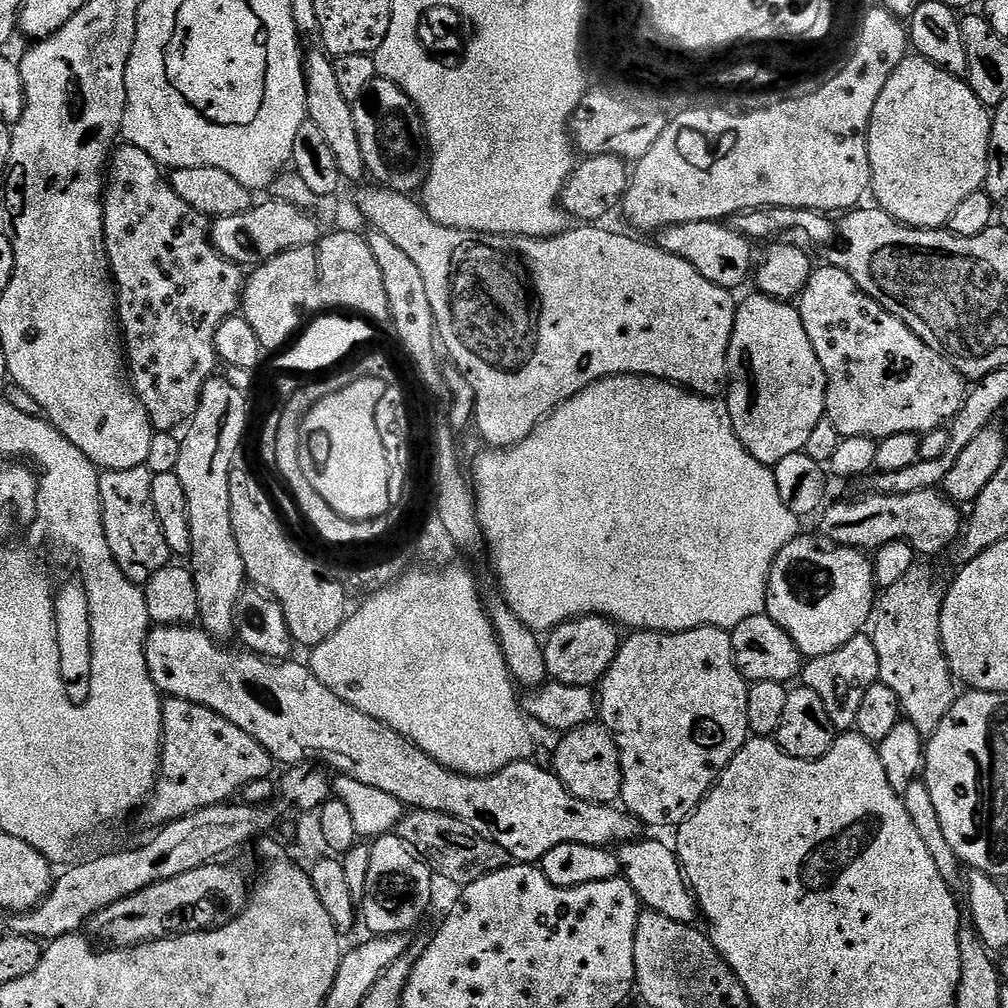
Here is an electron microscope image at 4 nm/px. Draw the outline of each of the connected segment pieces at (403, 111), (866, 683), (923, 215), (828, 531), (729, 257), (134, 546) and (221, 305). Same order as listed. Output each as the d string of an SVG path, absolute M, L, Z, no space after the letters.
M376 79L366 86L366 91L358 102L352 104L354 114L354 126L358 130L358 143L362 146L362 158L368 167L367 175L373 176L377 185L391 188L394 192L412 194L423 189L424 180L428 176L428 165L430 163L430 153L428 150L428 136L424 133L424 123L420 117L420 111L416 109L413 97L389 80Z
M868 634L850 638L846 646L838 646L838 650L830 650L830 654L811 657L802 668L803 687L814 690L814 694L826 702L826 714L830 714L830 722L840 734L855 729L862 698L879 679L878 650L874 650L874 642Z
M909 54L903 62L890 74L890 82L882 86L882 94L878 94L878 102L874 102L874 114L870 114L870 126L868 127L868 149L870 150L870 174L872 186L871 199L886 214L890 214L900 224L911 228L944 228L948 223L950 214L954 214L959 204L970 194L981 191L984 187L984 179L987 174L987 154L990 147L992 118L989 109L975 96L974 90L968 84L967 79L952 76L946 70L942 70L936 64L930 63L925 56Z
M931 488L918 490L918 494L871 495L864 496L861 500L848 500L845 504L829 503L819 517L819 535L830 544L841 544L847 548L861 550L875 550L886 546L886 542L905 540L924 558L940 556L948 547L949 551L959 541L962 512L943 491Z
M703 220L702 222L686 222L669 228L661 228L658 233L658 246L662 250L690 262L690 266L694 266L694 270L698 270L698 274L702 274L702 278L710 278L710 282L729 290L736 290L736 287L747 276L749 279L754 272L753 241L738 234L724 222Z
M146 466L105 471L100 477L100 505L104 511L102 522L106 542L110 542L110 554L114 554L118 570L122 570L130 582L141 586L173 559L170 546L166 546L166 534L162 534L158 514L154 514L152 477L151 470Z
M127 142L113 151L106 169L104 245L116 285L118 323L132 391L142 402L155 431L179 429L180 423L191 421L206 382L217 375L218 326L241 311L245 269L218 254L212 245L209 217L182 202L154 158Z

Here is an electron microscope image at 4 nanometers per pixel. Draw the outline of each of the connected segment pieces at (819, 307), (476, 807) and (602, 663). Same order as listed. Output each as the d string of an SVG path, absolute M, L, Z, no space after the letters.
M831 266L817 267L798 297L798 307L806 338L810 338L810 346L814 346L826 374L826 419L834 422L841 438L865 436L879 442L894 434L923 434L945 427L960 413L966 395L964 375L954 370L942 354L930 350L910 326L867 296L850 274Z
M196 626L153 627L144 647L148 673L160 693L168 698L182 698L186 702L206 706L214 710L214 714L226 718L226 722L234 722L238 730L246 730L254 742L261 744L277 765L295 766L315 762L333 773L341 772L341 777L374 790L382 790L382 794L390 794L390 798L398 798L405 809L441 812L461 819L486 839L502 846L513 861L538 862L546 853L554 850L554 846L570 842L606 848L627 844L641 835L642 825L631 812L620 806L586 802L570 794L564 783L556 777L555 771L547 767L539 768L536 762L520 760L493 776L462 776L434 762L430 754L398 734L398 730L390 730L390 726L378 722L378 718L370 718L370 714L338 698L338 694L330 691L312 673L307 663L273 662L247 650L239 651L231 652L228 646L213 640L207 632Z
M579 616L551 629L543 641L549 677L555 683L566 686L592 688L599 685L620 649L620 632L621 629L604 616Z

